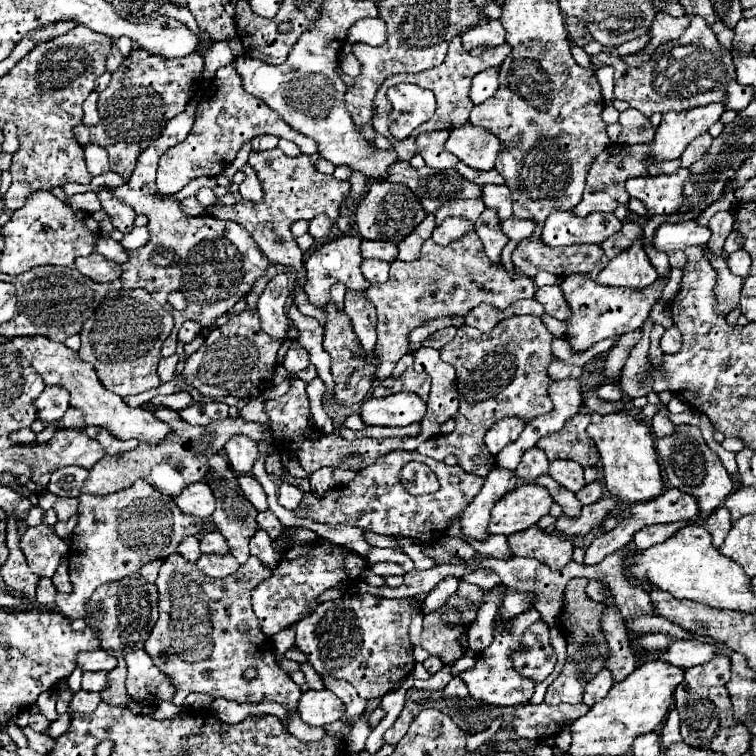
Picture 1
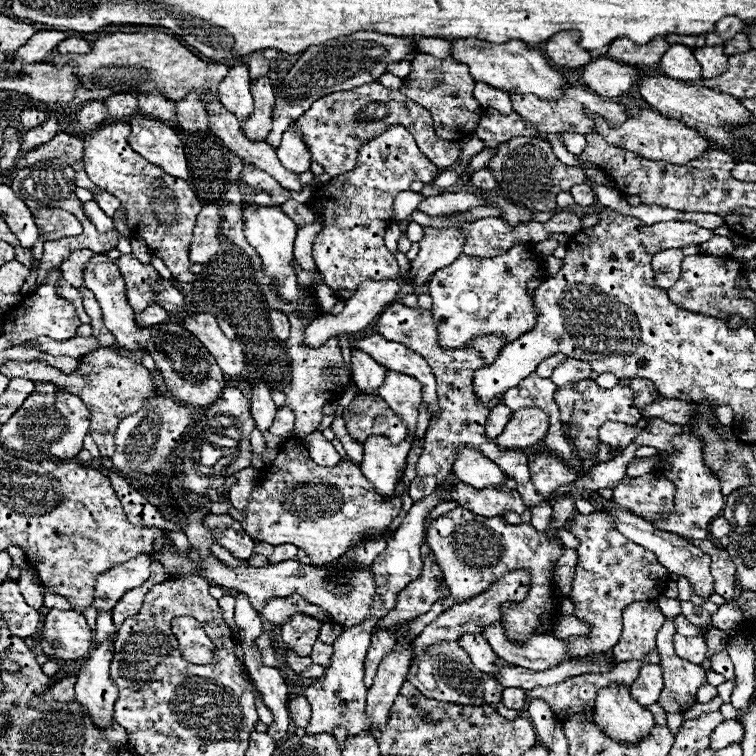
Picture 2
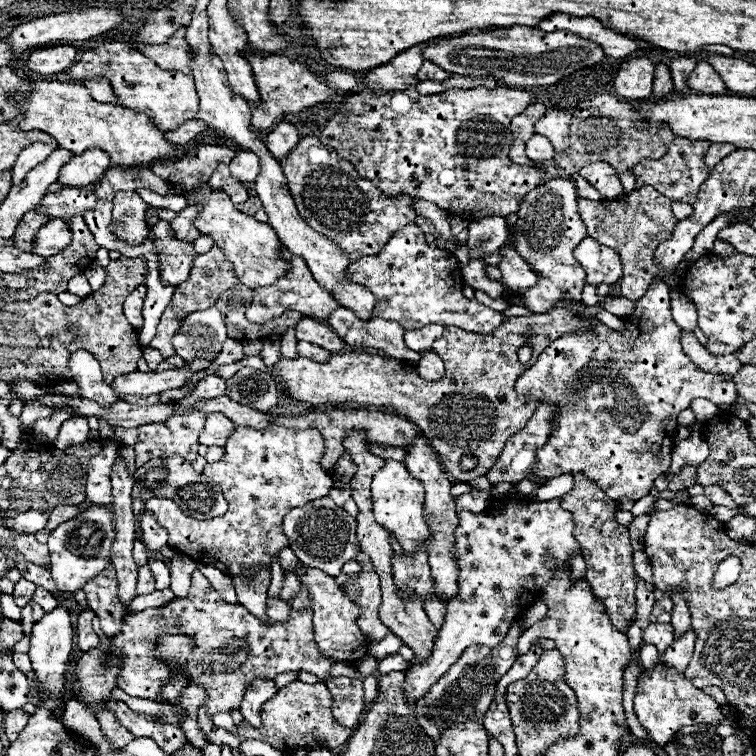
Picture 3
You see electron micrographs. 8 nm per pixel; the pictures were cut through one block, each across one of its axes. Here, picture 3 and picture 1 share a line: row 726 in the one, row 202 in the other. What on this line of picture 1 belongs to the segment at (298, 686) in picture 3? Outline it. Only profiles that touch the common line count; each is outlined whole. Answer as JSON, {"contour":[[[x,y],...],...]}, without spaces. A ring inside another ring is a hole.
{"contour":[[[280,148],[264,150],[264,152],[252,152],[248,164],[256,170],[262,184],[262,202],[236,202],[232,206],[224,204],[212,204],[210,214],[220,220],[232,220],[242,224],[252,238],[258,242],[260,250],[272,264],[286,264],[294,266],[298,270],[298,282],[306,282],[304,264],[302,264],[302,250],[294,242],[294,236],[290,232],[290,226],[296,220],[312,220],[318,214],[326,214],[328,218],[336,220],[346,204],[346,198],[350,194],[350,182],[348,180],[336,180],[334,176],[318,172],[310,164],[310,156],[300,154],[298,158],[288,158]]]}

